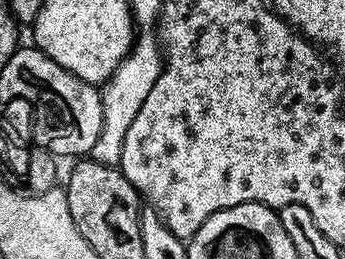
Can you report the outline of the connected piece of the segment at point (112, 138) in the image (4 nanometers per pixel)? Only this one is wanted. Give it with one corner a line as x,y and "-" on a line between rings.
144,31
135,36
132,49
128,56
118,65
118,69
112,78
102,87
104,100
104,120
102,121
102,133
98,133
98,141
94,152
95,158
101,161
116,161
120,158
120,150
126,137
126,129
138,117
138,109
142,109
142,101
146,101
150,89
154,89
154,81
158,81
162,66
162,48
157,36

